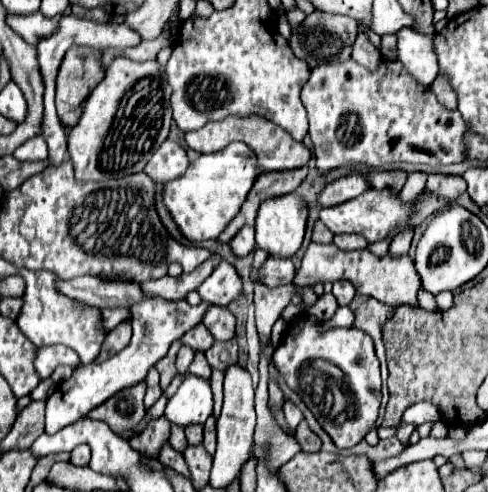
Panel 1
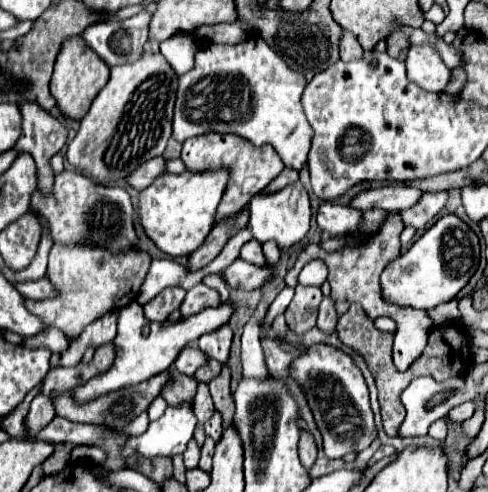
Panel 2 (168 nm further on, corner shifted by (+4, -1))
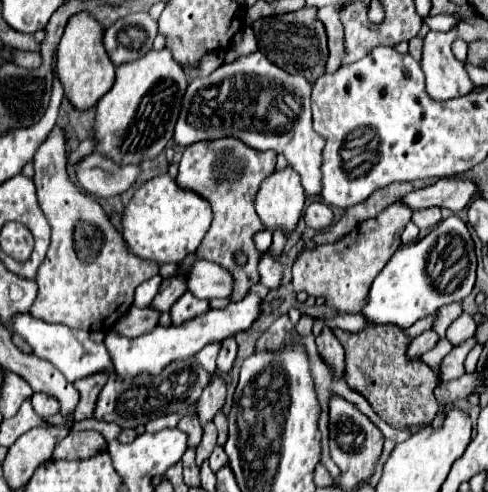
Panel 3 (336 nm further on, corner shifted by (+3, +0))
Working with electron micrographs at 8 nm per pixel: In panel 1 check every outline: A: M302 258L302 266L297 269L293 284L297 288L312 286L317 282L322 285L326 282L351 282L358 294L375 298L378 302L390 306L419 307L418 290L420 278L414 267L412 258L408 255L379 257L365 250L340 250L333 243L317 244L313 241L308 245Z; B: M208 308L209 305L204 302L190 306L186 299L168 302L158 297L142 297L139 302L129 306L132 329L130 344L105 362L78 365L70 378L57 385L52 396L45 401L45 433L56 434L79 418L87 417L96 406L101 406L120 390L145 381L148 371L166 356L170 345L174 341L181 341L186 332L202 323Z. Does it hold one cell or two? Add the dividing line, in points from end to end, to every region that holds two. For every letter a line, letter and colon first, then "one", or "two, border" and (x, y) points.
A: one
B: one

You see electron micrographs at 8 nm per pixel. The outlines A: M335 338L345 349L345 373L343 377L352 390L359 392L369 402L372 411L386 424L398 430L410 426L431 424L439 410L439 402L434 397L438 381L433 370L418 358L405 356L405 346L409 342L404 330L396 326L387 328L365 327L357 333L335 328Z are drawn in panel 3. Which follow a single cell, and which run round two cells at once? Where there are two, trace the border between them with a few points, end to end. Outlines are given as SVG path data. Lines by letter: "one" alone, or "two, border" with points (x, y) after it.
A: one

